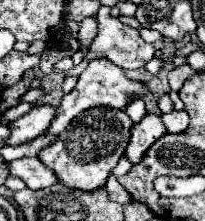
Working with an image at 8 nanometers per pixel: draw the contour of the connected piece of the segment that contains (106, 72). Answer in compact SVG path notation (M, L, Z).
M90 60L88 68L80 74L78 84L74 86L74 90L62 98L58 110L56 110L56 118L52 120L48 132L50 134L60 134L72 120L74 116L78 116L80 112L84 112L86 108L96 108L96 106L108 106L108 108L124 108L126 100L130 94L144 94L146 84L138 82L138 80L128 80L124 70L118 68L116 64L110 64L110 60Z

